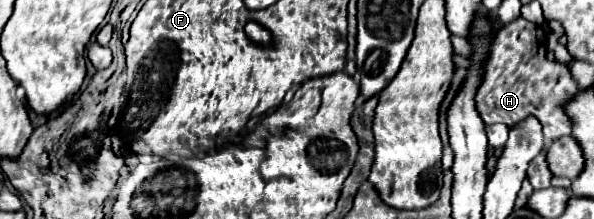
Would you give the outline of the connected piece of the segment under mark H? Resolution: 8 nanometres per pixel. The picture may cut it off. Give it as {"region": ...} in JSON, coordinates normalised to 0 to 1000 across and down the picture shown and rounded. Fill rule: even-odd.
{"region":[[[870,82],[843,128],[813,292],[810,384],[800,429],[800,493],[820,575],[847,557],[860,584],[887,530],[901,530],[914,575],[921,658],[965,612],[951,475],[971,429],[971,384],[965,374],[955,292],[921,274],[918,192],[918,137],[884,82]]]}

